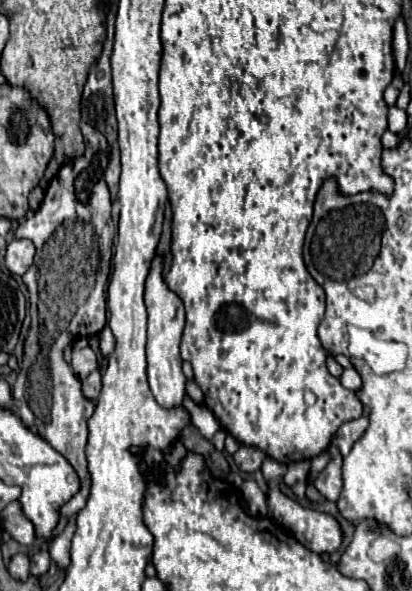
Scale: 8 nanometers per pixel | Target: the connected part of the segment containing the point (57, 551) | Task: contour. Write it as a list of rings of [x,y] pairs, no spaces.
[[[70,520],[64,530],[54,538],[52,542],[52,548],[50,548],[50,556],[52,560],[56,560],[56,564],[60,568],[68,568],[68,562],[70,562],[70,540],[74,536],[74,530],[76,530],[76,522]]]

